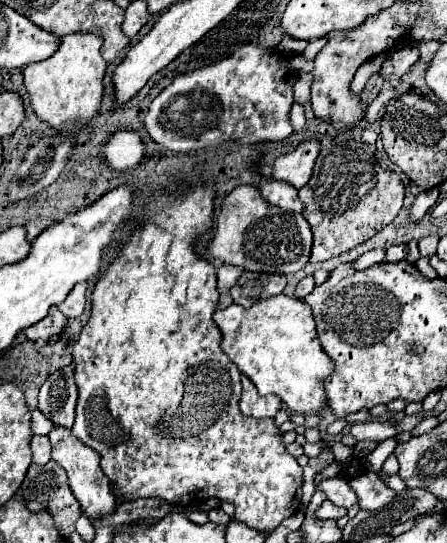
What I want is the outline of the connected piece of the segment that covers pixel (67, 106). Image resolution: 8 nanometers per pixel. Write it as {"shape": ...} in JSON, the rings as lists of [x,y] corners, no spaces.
{"shape":[[[69,34],[61,38],[61,48],[55,56],[29,64],[23,70],[25,86],[31,94],[31,106],[35,114],[47,122],[51,128],[61,130],[63,124],[77,122],[79,126],[89,126],[89,122],[99,114],[103,100],[103,78],[107,62],[101,56],[101,42],[93,34]]]}

